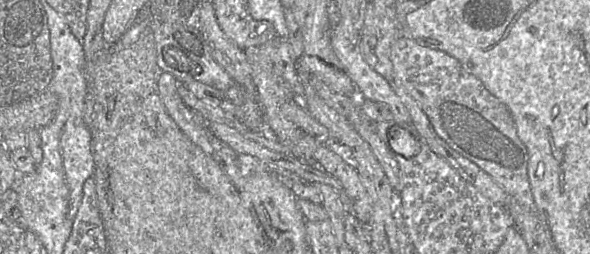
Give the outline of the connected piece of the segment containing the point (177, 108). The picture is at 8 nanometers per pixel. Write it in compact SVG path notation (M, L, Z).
M161 72L158 79L159 93L162 102L180 130L206 154L212 155L212 146L209 144L203 127L198 123L197 116L182 100L177 91L178 80L175 76Z

